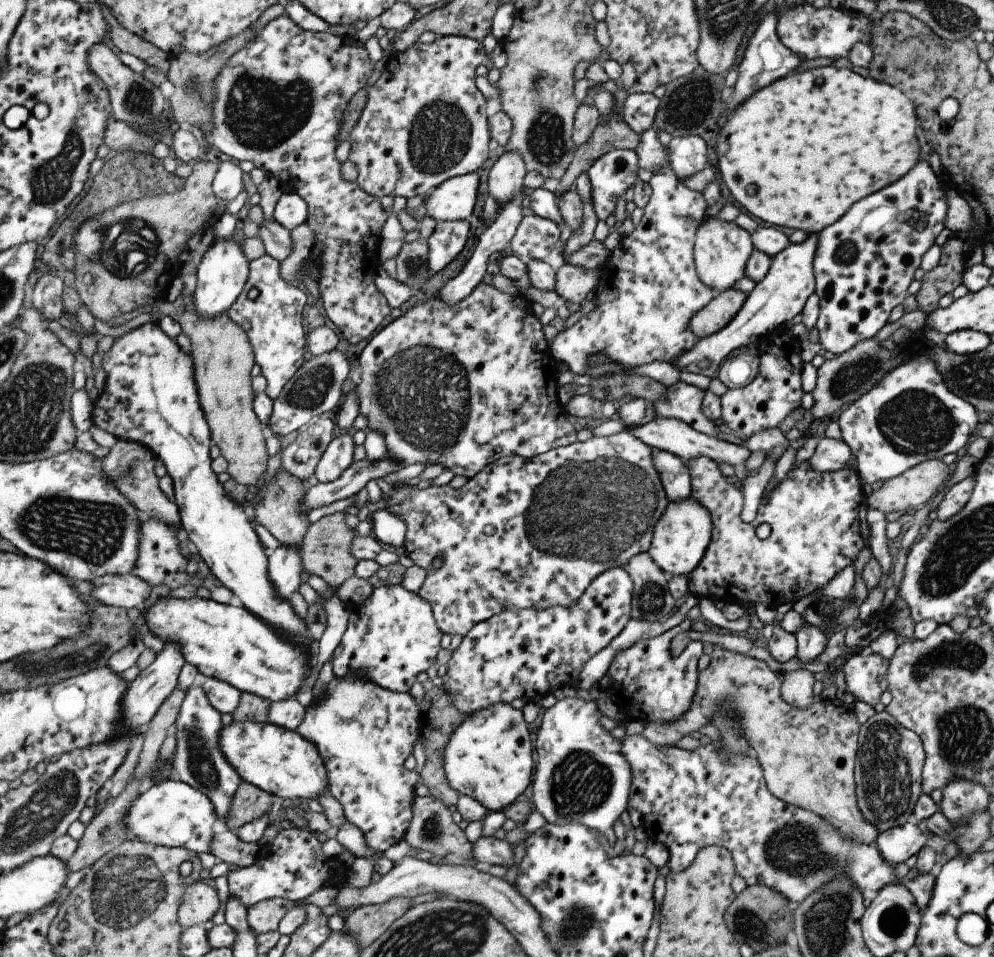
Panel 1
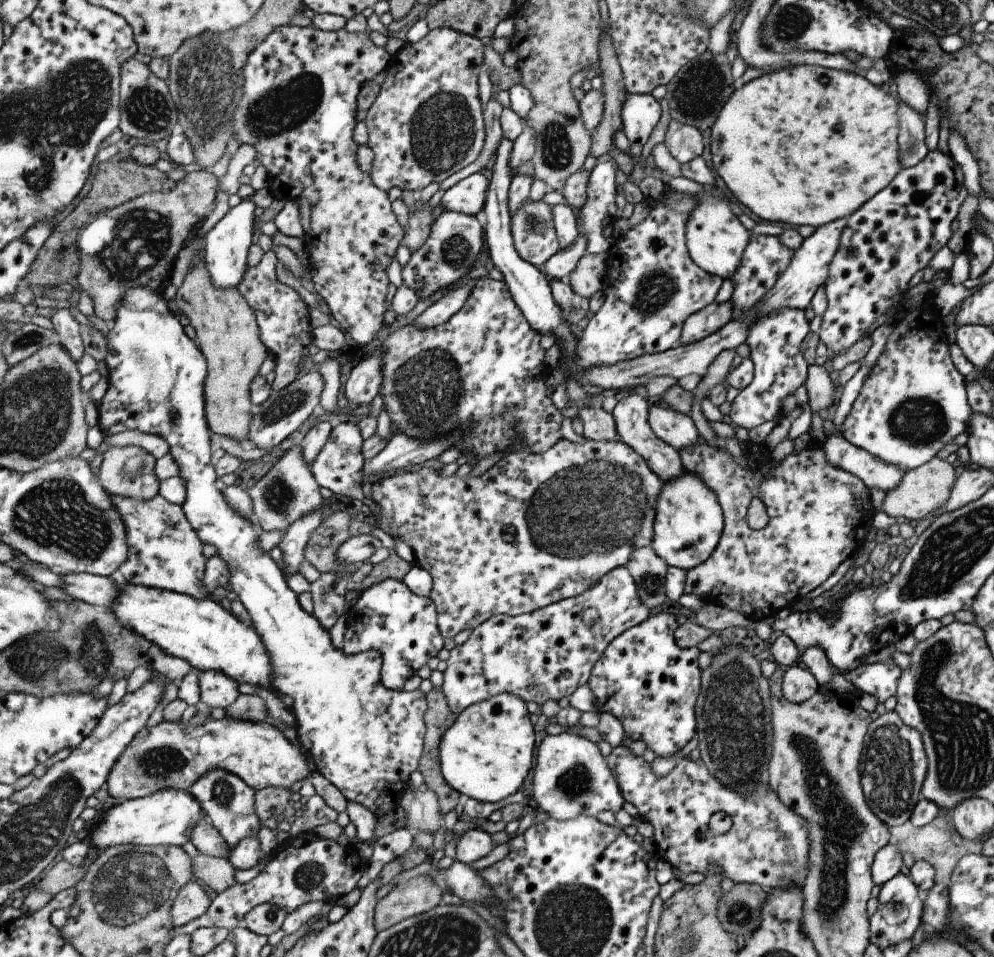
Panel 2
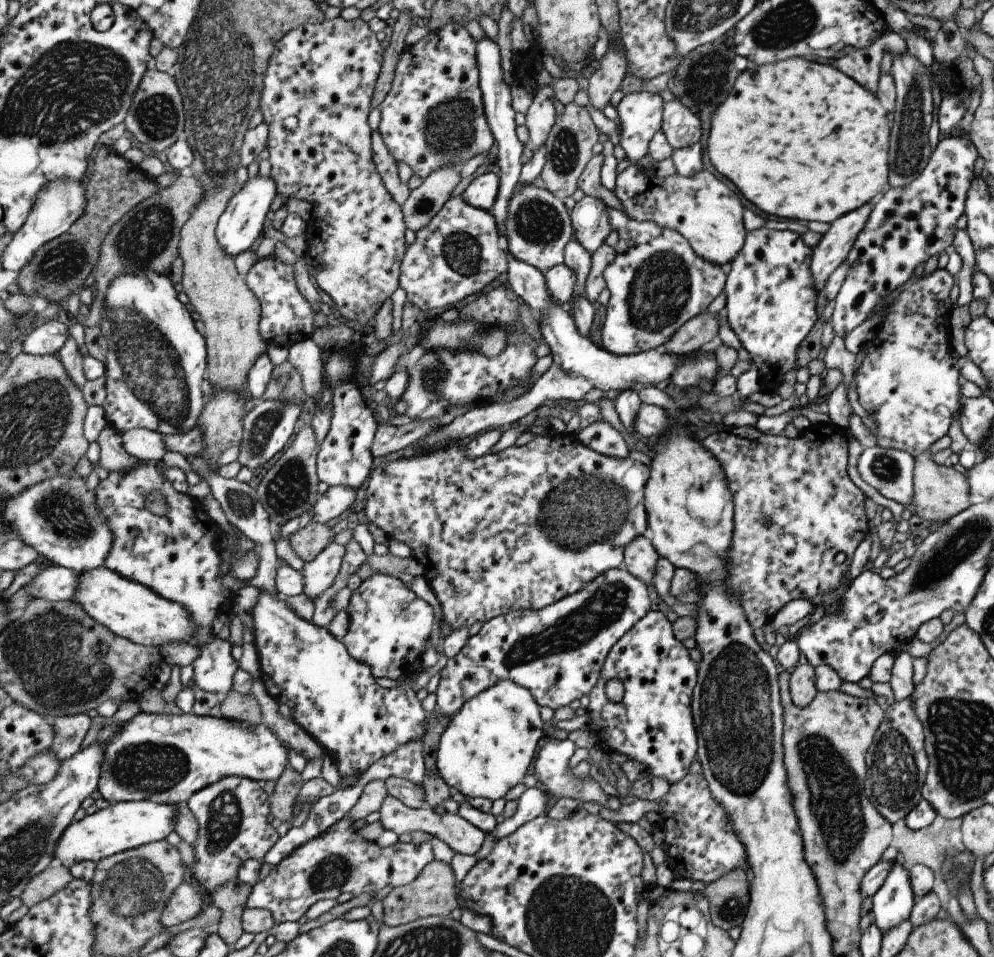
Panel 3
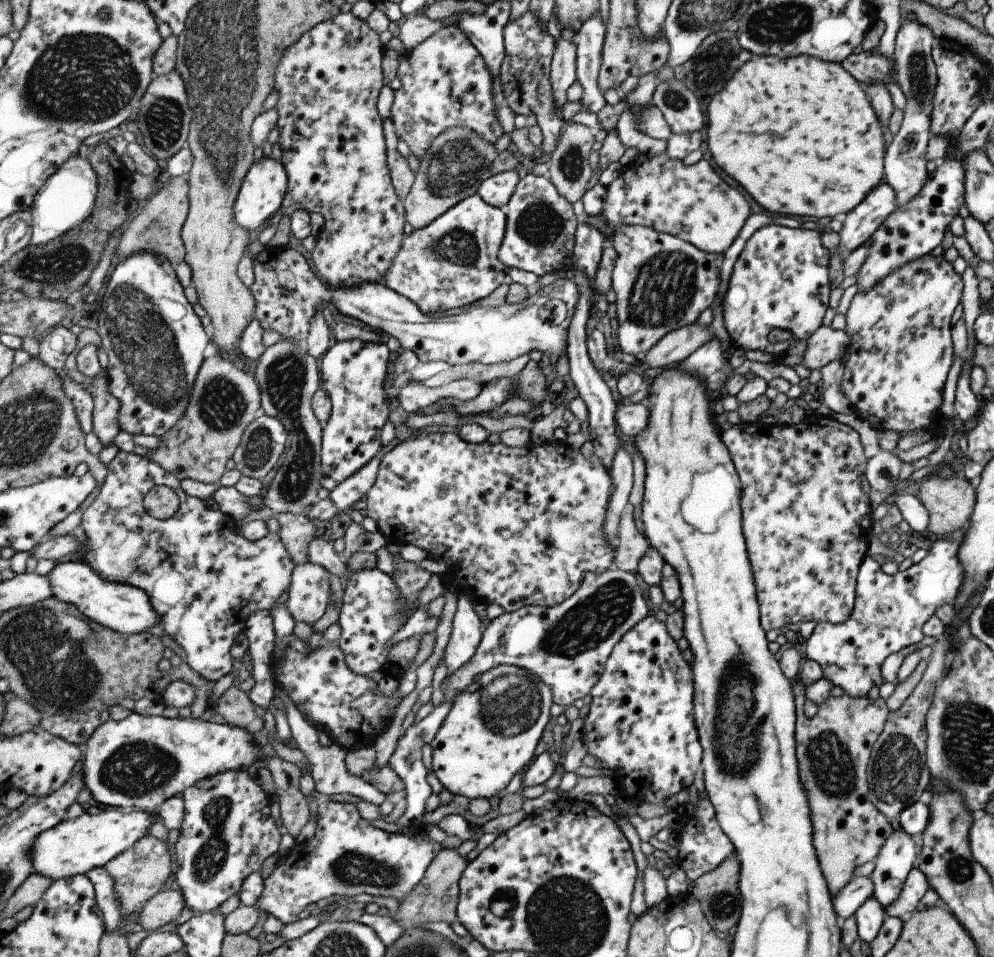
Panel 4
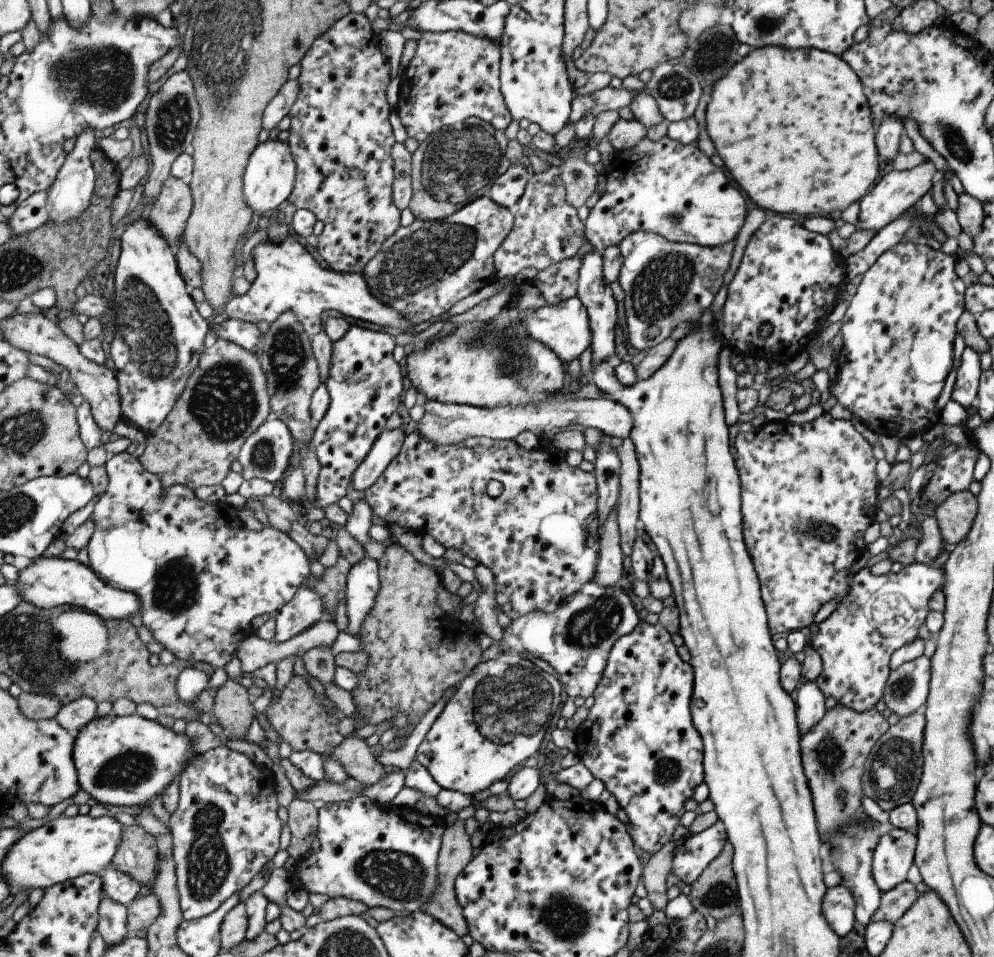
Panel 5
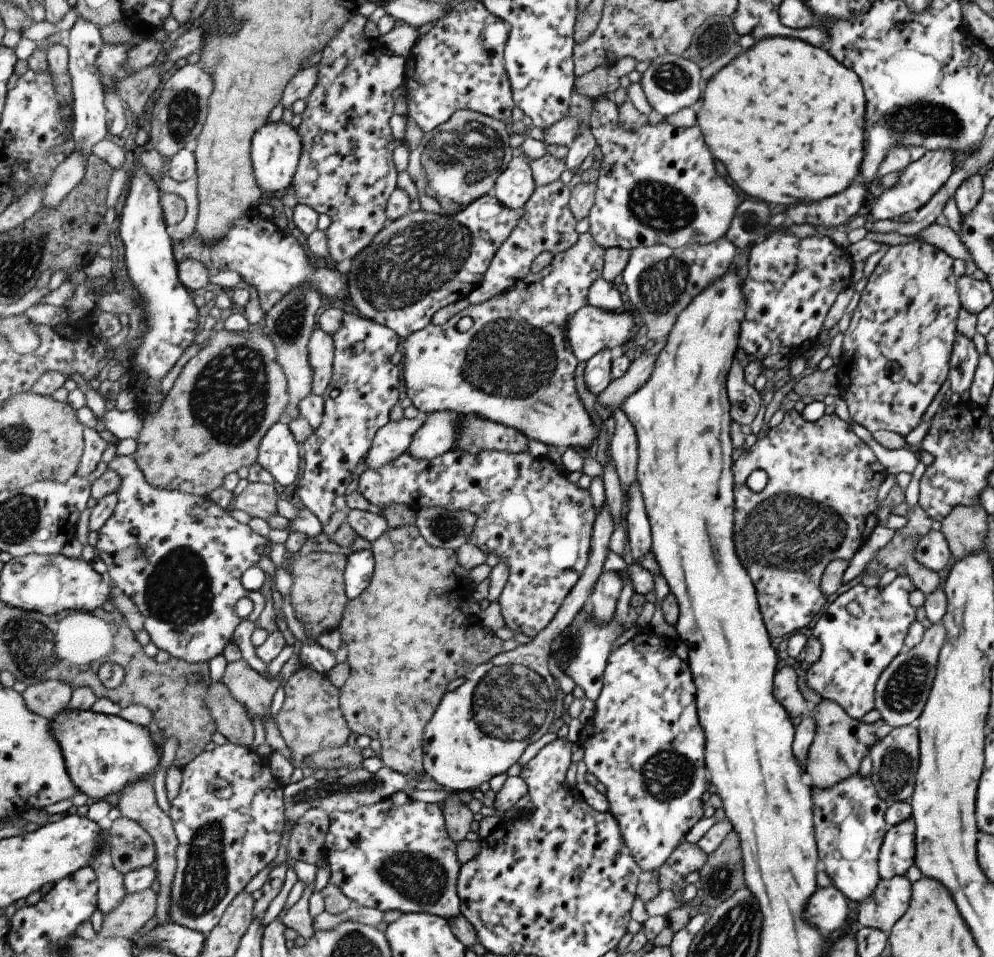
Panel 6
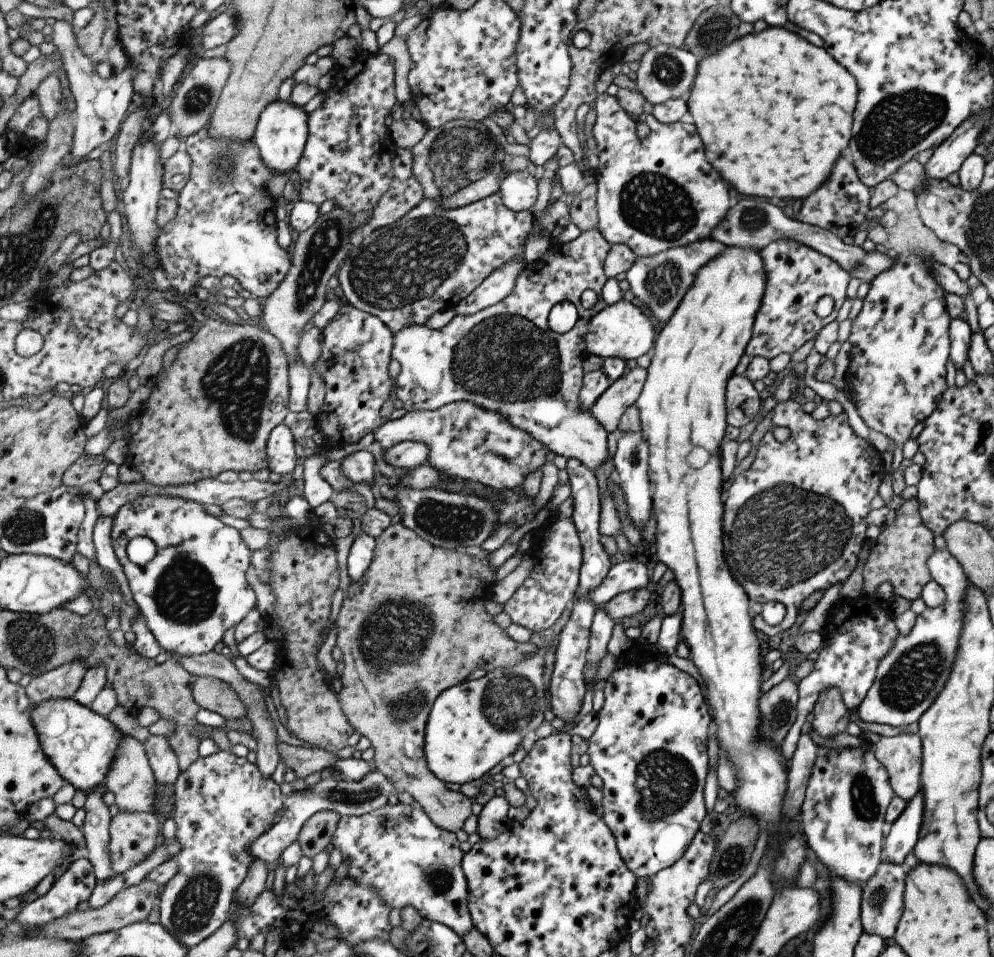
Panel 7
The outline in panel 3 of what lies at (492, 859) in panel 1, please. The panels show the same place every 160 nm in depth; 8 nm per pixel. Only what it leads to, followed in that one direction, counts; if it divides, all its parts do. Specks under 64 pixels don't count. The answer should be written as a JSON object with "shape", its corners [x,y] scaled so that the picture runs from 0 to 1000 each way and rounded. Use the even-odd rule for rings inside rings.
{"shape":[[[389,831],[381,845],[382,859],[385,865],[389,867],[395,867],[400,873],[405,869],[418,869],[418,867],[424,867],[433,870],[436,875],[439,875],[448,880],[458,891],[464,892],[480,892],[482,886],[488,882],[490,878],[490,870],[486,867],[482,867],[480,863],[476,863],[474,859],[470,859],[466,853],[461,850],[454,851],[447,848],[447,851],[440,851],[436,848],[433,843],[426,842],[423,845],[416,845],[410,843],[406,838],[403,838],[395,831]]]}

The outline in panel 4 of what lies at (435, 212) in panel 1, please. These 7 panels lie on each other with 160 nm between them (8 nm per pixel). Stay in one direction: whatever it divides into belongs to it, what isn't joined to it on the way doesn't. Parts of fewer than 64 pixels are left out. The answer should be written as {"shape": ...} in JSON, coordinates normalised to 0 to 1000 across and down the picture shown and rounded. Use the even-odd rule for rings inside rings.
{"shape":[[[523,177],[500,181],[483,194],[481,202],[492,213],[509,218],[509,213],[517,206],[526,183]]]}

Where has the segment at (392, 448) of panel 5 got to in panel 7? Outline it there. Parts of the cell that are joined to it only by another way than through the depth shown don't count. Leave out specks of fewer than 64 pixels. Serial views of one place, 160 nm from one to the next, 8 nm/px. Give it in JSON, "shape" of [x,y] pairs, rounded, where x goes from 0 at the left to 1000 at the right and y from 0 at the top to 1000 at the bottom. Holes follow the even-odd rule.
{"shape":[[[474,419],[454,421],[440,428],[408,431],[402,438],[389,440],[377,459],[385,470],[398,464],[421,462],[430,465],[432,483],[452,498],[461,498],[494,511],[520,511],[530,497],[542,493],[550,485],[553,468],[528,448],[514,443],[501,431],[490,428]]]}

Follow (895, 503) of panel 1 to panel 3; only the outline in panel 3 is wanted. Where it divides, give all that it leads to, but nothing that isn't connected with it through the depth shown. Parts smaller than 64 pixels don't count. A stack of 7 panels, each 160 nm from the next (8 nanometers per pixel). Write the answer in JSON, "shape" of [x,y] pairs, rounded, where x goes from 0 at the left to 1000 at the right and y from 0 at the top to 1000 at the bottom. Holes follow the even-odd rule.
{"shape":[[[936,469],[927,471],[918,484],[918,530],[921,538],[935,545],[952,545],[971,533],[975,527],[975,511],[972,498],[960,491],[942,485],[937,480]]]}

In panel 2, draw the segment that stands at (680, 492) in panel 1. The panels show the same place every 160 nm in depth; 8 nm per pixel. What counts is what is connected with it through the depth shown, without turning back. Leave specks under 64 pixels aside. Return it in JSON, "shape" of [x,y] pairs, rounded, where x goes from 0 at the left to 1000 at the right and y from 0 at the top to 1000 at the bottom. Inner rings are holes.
{"shape":[[[638,409],[629,410],[621,413],[621,420],[615,433],[622,460],[638,469],[643,476],[646,476],[651,489],[654,489],[654,492],[658,493],[668,506],[668,504],[683,497],[687,493],[687,489],[683,473],[670,462],[663,460],[653,447],[651,434],[654,420]]]}

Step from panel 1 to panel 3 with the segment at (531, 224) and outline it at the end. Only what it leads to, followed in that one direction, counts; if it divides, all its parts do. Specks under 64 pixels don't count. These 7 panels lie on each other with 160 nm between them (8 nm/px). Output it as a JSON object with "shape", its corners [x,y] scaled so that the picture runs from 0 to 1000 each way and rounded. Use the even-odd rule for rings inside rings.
{"shape":[[[535,191],[522,193],[512,212],[512,224],[507,234],[508,252],[518,271],[540,279],[546,286],[569,271],[570,256],[577,249],[574,220],[550,196],[540,196]]]}

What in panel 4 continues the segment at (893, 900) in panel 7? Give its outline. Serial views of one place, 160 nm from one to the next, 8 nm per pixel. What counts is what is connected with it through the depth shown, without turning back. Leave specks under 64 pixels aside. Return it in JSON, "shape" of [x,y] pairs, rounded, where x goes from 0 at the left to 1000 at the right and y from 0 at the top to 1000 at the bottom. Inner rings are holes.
{"shape":[[[920,905],[909,920],[901,939],[889,956],[906,959],[910,954],[921,952],[925,939],[935,928],[931,914]]]}

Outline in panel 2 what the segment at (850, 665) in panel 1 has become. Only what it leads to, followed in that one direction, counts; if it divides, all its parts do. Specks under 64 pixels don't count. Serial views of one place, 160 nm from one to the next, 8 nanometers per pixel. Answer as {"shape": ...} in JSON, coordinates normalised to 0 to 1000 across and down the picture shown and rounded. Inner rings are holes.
{"shape":[[[881,692],[864,695],[848,704],[860,717],[861,724],[878,726],[885,737],[891,729],[898,727],[901,713],[907,700],[898,692]]]}

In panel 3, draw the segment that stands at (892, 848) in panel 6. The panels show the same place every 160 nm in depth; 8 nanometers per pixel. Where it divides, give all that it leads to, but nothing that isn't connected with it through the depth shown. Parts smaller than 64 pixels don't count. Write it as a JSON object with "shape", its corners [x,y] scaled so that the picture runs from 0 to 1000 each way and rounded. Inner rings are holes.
{"shape":[[[898,899],[898,903],[876,937],[878,963],[888,975],[912,960],[921,941],[914,918],[913,907]]]}

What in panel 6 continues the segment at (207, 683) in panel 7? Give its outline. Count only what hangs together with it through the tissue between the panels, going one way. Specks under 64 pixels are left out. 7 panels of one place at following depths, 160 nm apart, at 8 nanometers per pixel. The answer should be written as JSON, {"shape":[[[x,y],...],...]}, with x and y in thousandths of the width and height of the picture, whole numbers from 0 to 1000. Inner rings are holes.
{"shape":[[[223,712],[214,713],[205,732],[218,755],[219,765],[228,771],[228,775],[243,781],[255,777],[259,767],[251,743],[232,725],[227,715]]]}

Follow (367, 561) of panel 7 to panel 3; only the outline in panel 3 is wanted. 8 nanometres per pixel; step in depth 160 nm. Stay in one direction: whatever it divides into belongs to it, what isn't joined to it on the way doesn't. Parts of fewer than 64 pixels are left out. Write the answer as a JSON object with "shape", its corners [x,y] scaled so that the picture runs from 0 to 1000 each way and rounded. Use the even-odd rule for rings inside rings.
{"shape":[[[381,599],[372,602],[361,609],[354,618],[351,633],[348,636],[352,642],[352,659],[344,669],[353,685],[369,693],[374,698],[378,708],[392,708],[399,711],[405,704],[403,692],[415,692],[422,690],[432,662],[436,660],[438,652],[438,637],[429,627],[426,627],[415,615],[409,614],[405,606],[396,604],[389,599]]]}

